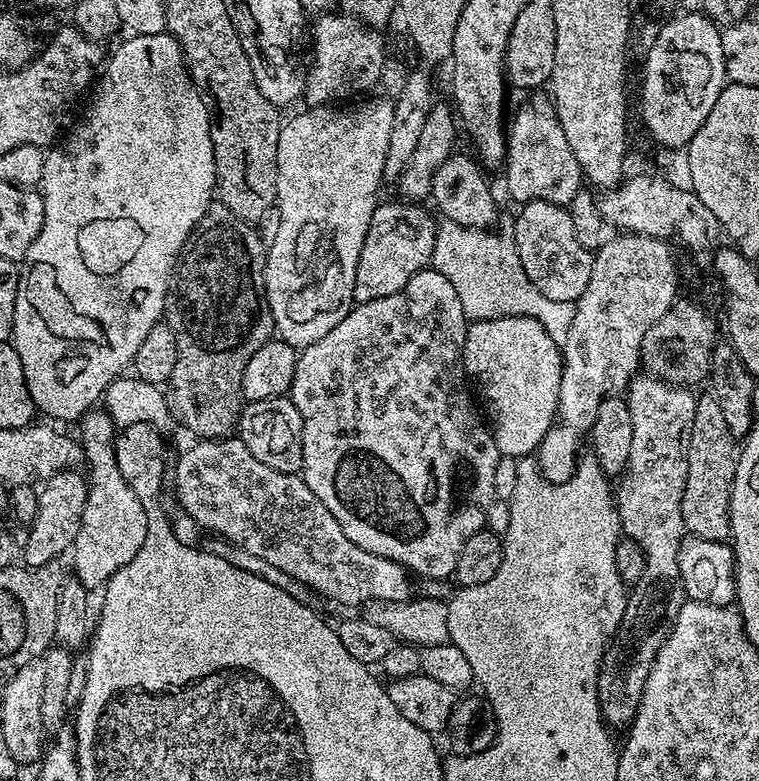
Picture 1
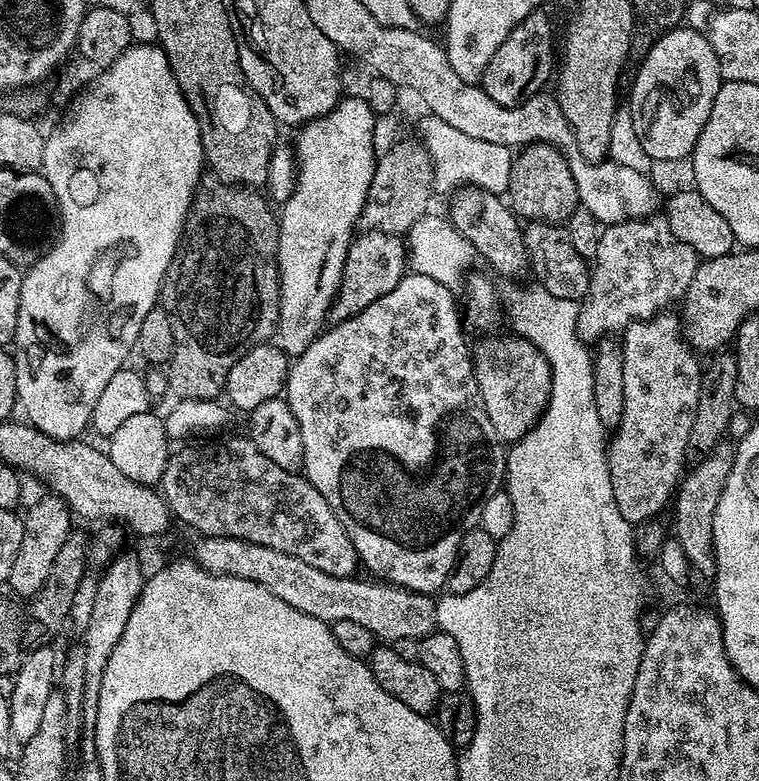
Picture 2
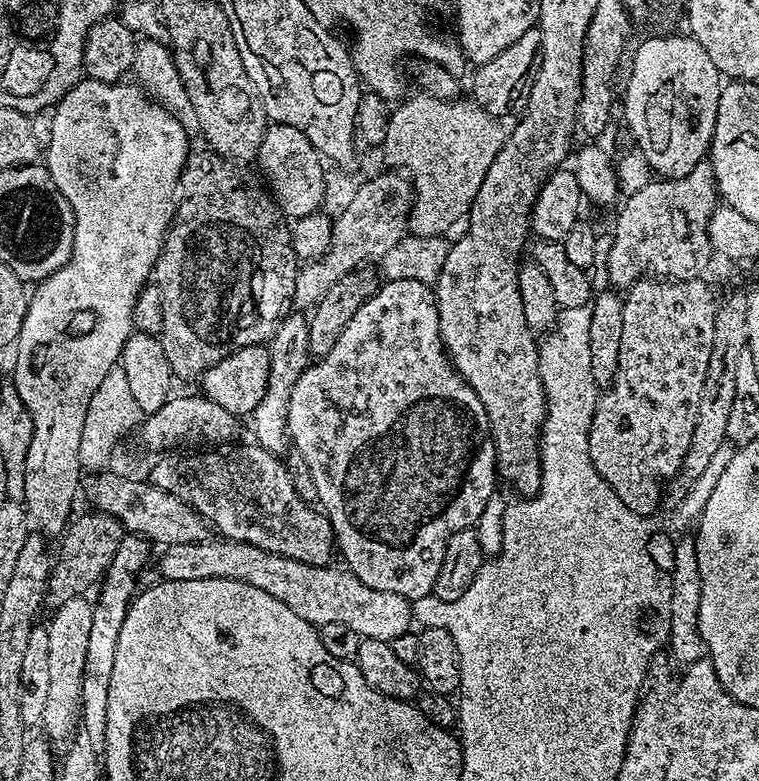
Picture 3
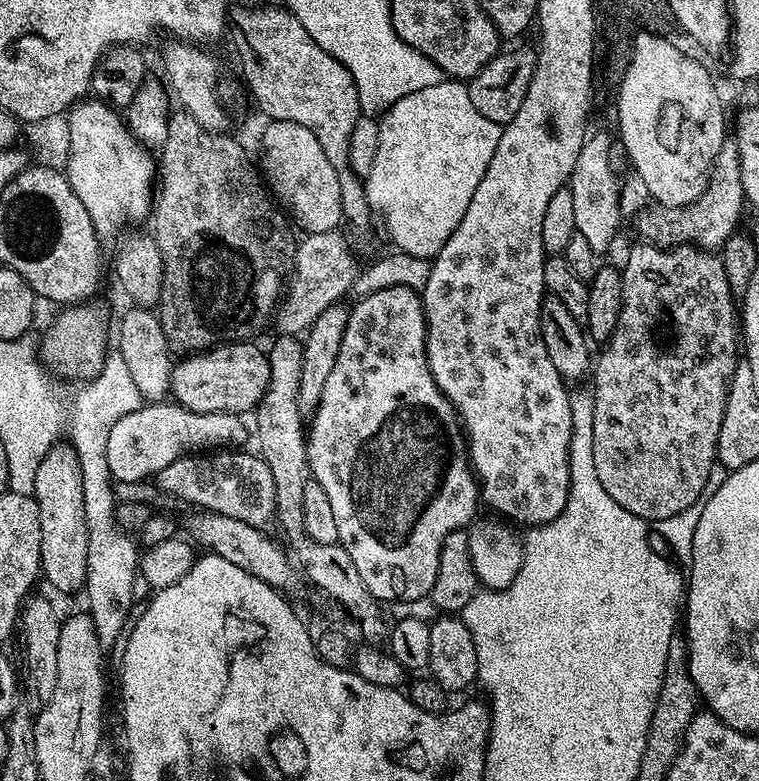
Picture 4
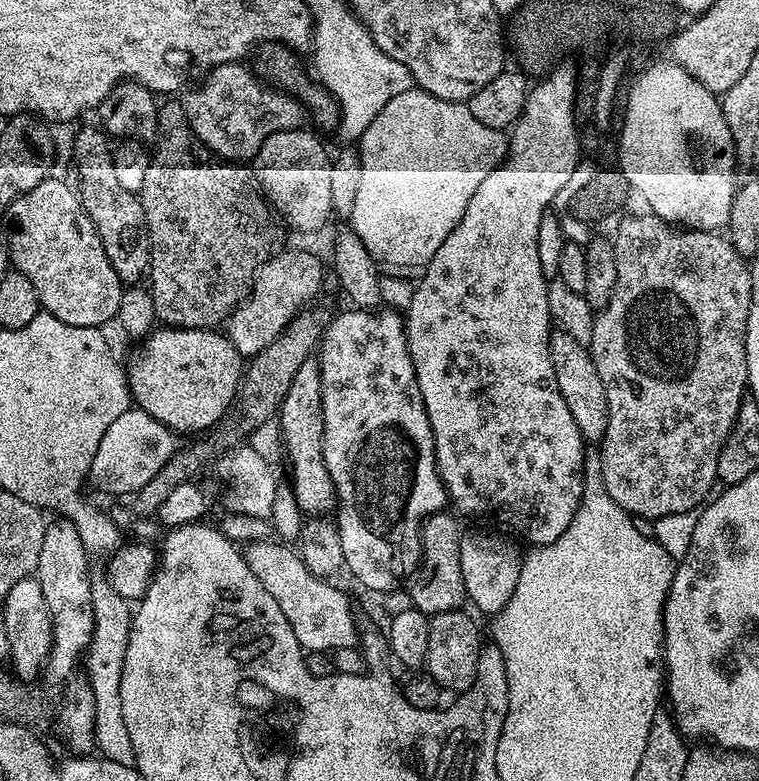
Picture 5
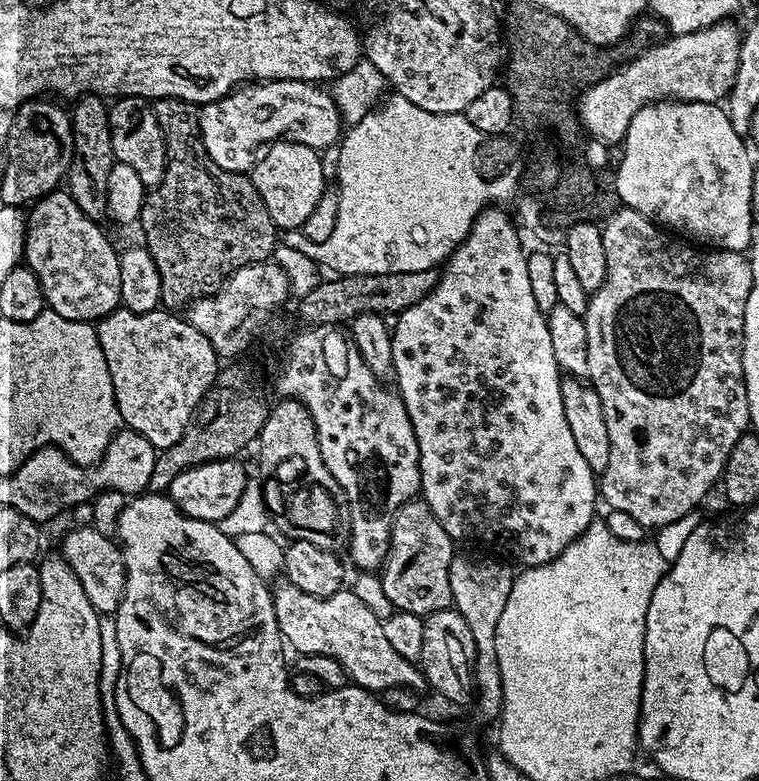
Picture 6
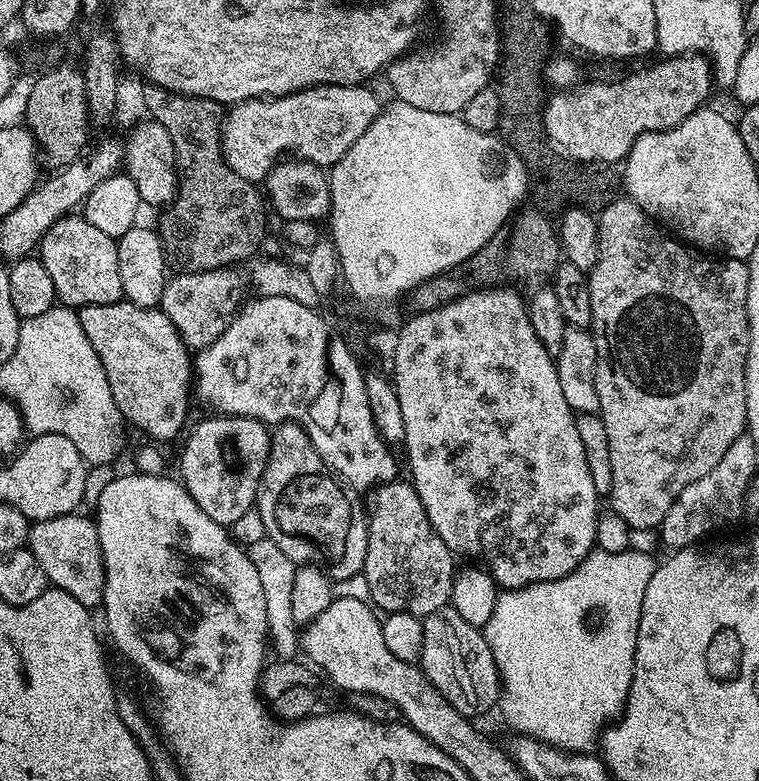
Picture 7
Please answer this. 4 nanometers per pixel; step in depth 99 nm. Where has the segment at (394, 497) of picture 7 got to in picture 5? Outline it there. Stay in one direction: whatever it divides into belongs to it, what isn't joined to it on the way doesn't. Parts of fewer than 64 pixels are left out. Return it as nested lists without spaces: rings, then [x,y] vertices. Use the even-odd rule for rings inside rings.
[[[441,510],[429,516],[420,529],[420,566],[412,573],[406,591],[412,607],[430,618],[463,609],[466,604],[460,557],[462,527],[459,523],[461,521],[451,511]]]

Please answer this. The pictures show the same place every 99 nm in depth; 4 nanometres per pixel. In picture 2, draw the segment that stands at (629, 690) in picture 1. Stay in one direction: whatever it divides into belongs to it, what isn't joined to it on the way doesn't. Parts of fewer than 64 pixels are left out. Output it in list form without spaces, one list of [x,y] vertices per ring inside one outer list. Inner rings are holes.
[[[657,314],[651,320],[638,320],[628,325],[622,333],[622,378],[626,385],[626,406],[622,410],[622,422],[614,428],[616,437],[613,440],[611,437],[606,451],[614,502],[618,502],[622,518],[626,518],[633,526],[659,517],[659,512],[667,504],[669,507],[686,468],[684,455],[690,452],[690,426],[694,426],[698,410],[702,364],[695,360],[697,357],[682,337],[677,317],[675,320],[668,315]]]

